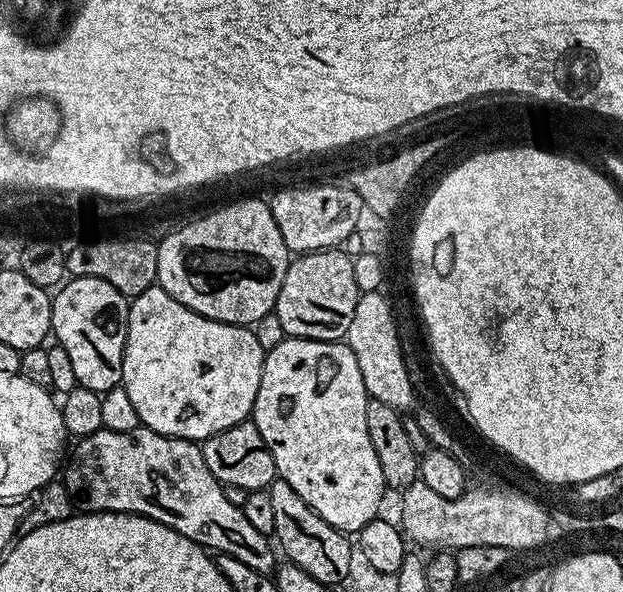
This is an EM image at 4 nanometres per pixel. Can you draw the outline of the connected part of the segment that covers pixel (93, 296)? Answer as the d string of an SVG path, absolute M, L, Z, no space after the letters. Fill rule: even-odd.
M69 277L51 295L52 299L52 334L55 341L66 348L66 356L70 356L74 367L74 376L79 385L97 392L103 392L121 385L122 364L126 360L126 336L128 335L129 299L125 298L114 284L106 284L106 280L97 278Z

